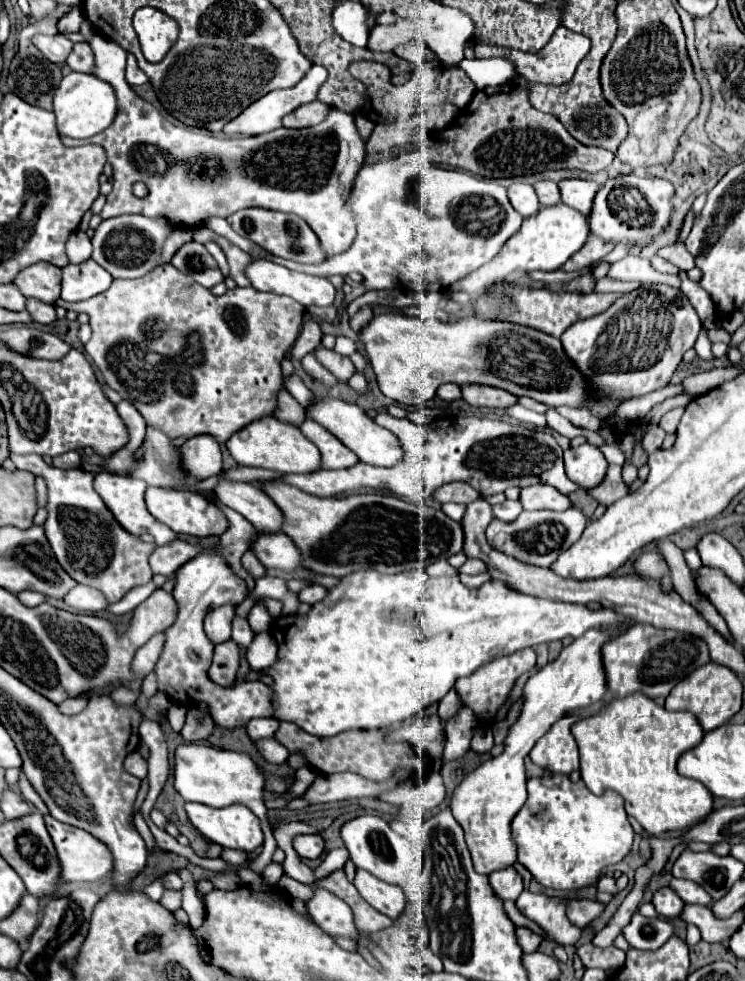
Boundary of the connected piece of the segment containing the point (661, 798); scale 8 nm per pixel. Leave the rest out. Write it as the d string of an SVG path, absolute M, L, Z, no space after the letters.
M633 693L623 699L611 699L607 707L595 717L587 717L573 725L575 741L581 755L581 779L595 793L603 795L605 791L615 791L625 799L627 813L637 819L637 823L649 835L663 835L669 831L683 831L697 823L703 823L707 815L713 813L713 795L705 785L695 779L685 779L677 773L679 757L695 749L703 741L703 729L687 711L667 711L659 707L653 699Z

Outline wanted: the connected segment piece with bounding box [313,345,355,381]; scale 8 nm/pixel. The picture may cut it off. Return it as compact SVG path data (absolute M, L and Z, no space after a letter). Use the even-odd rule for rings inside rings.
M323 345L319 349L315 349L313 353L317 357L317 361L327 367L339 381L349 381L349 377L355 373L355 367L353 367L353 361L349 357L343 357L331 349L325 349Z

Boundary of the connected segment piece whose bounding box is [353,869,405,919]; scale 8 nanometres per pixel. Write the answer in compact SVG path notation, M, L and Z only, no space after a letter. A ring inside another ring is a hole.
M357 869L355 879L353 879L357 891L361 893L361 897L373 905L377 911L385 913L391 919L397 919L399 913L405 907L405 897L401 887L391 885L381 881L379 877L375 877L373 873L365 871L365 869Z

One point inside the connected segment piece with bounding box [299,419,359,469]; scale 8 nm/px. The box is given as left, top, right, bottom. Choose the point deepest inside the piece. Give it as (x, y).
(335, 455)

